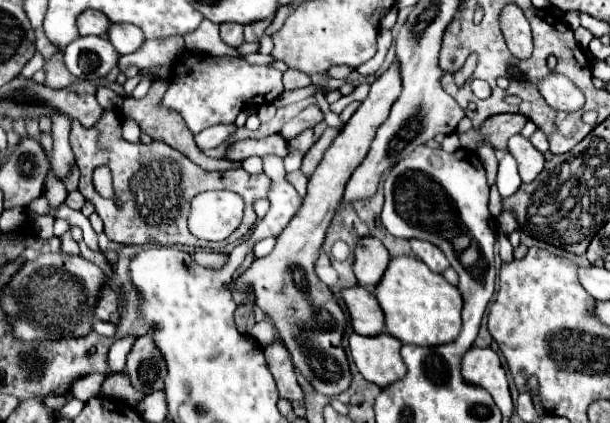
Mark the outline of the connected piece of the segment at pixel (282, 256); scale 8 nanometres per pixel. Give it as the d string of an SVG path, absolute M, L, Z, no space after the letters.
M393 63L389 71L377 77L377 81L371 85L367 99L361 103L361 107L353 113L343 131L323 153L321 163L309 179L303 205L277 237L275 249L269 255L255 259L253 265L237 281L233 281L233 289L237 287L245 295L253 289L257 307L261 307L273 319L275 329L279 331L287 351L291 353L293 365L305 375L305 379L315 387L315 391L327 397L343 393L351 383L349 361L341 345L347 317L329 287L317 279L313 265L319 257L319 247L323 245L325 231L339 203L343 201L347 181L357 169L357 165L365 159L377 127L387 119L389 107L393 105L399 93L401 77L397 63Z

